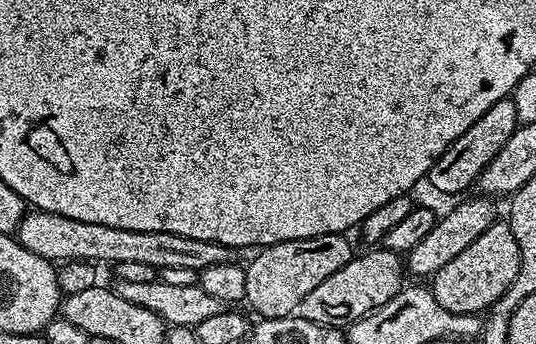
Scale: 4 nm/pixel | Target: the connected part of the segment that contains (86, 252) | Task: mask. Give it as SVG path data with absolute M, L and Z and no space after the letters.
M27 211L16 231L18 243L32 254L51 262L58 260L99 260L113 266L120 262L136 262L139 266L152 266L156 270L166 267L189 269L201 274L208 266L229 264L231 249L216 242L204 242L200 238L184 238L180 234L168 234L164 230L120 230L116 226L100 226L100 222L80 222L76 218L64 218L55 212Z

